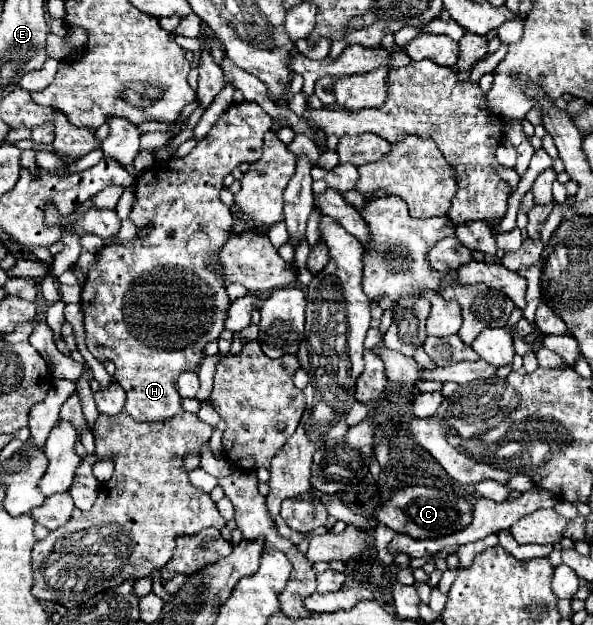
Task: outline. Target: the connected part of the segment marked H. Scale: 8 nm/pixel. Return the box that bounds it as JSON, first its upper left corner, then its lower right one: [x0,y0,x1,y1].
[82,100,272,422]

